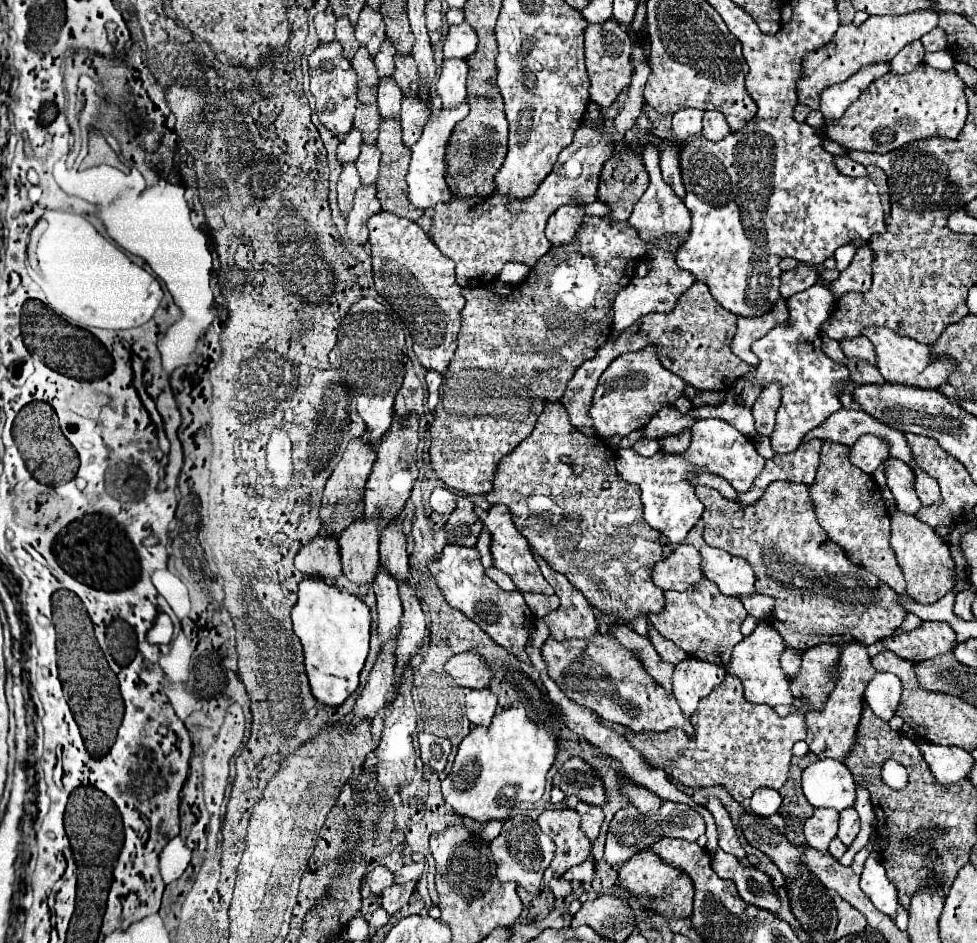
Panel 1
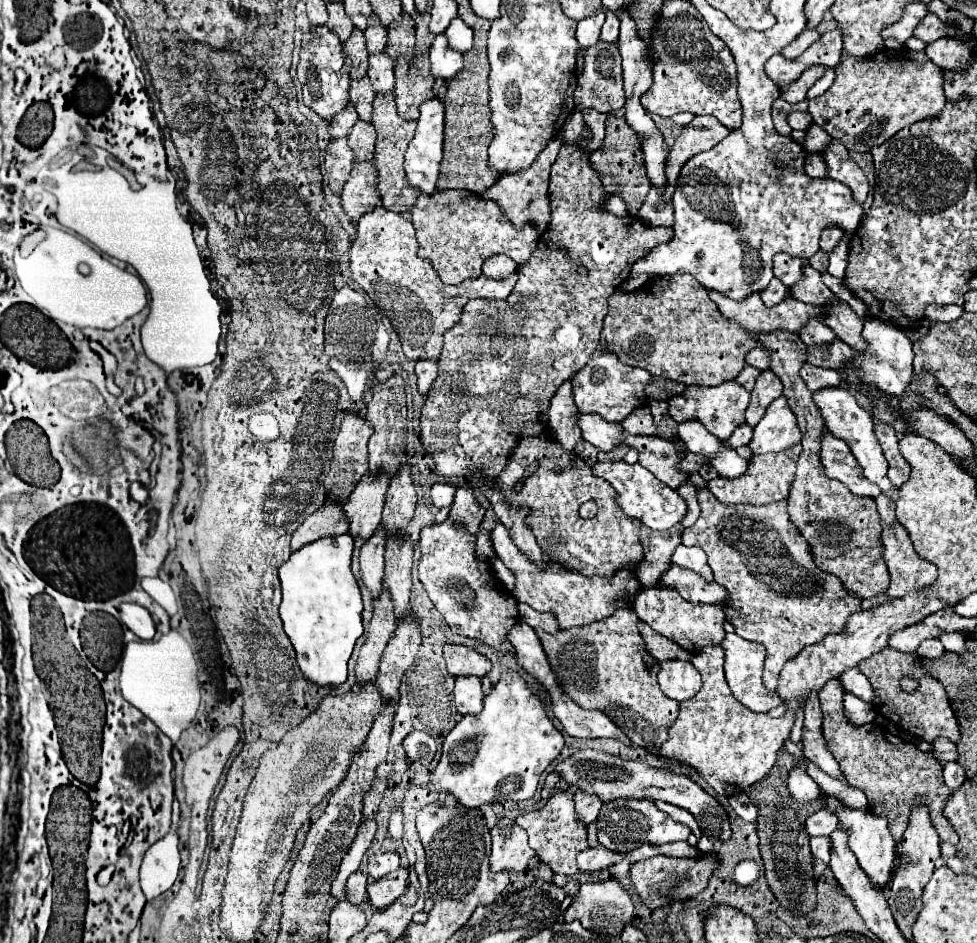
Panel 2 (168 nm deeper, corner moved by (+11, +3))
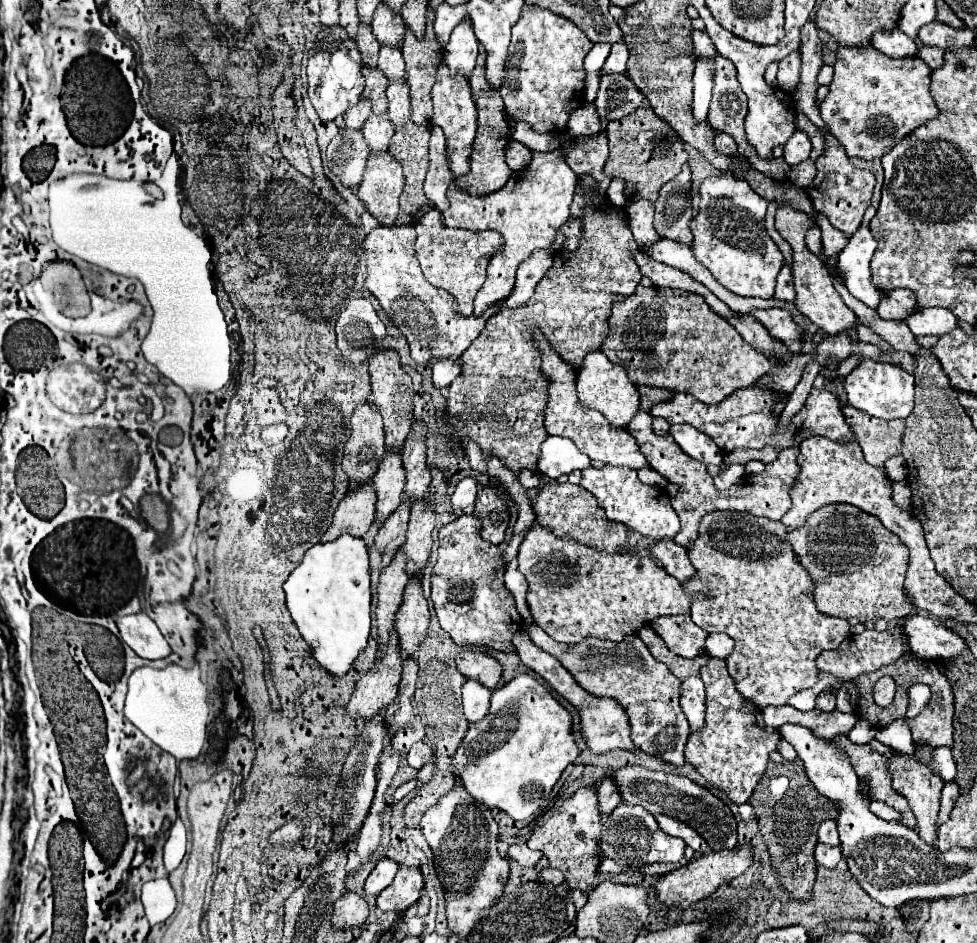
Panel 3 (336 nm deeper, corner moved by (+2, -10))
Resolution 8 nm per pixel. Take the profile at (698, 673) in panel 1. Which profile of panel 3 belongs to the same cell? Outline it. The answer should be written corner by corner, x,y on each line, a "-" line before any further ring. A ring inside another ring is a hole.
692,676
682,682
680,688
680,706
688,718
690,724
690,734
700,732
704,728
704,710
706,710
706,692
704,692
704,682
698,676

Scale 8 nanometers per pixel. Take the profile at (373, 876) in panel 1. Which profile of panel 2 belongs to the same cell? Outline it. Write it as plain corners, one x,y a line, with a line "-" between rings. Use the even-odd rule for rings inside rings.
361,871
353,873
349,877
349,881
347,881
347,897
349,897
349,901
355,903
355,905
361,905
367,899
365,887
367,887
367,875
361,873

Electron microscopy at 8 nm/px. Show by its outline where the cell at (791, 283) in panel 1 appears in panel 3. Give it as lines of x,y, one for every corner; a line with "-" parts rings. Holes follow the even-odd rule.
754,308
750,312
766,330
772,338
780,340
786,344
790,354
802,354
802,328
794,322
792,314
784,308
768,308
768,310
758,310

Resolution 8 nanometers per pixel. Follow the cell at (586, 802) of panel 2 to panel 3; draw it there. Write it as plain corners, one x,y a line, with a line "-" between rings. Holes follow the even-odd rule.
612,776
602,778
600,786
598,786
598,806
600,806
600,814
608,816
608,812
612,812
618,804
622,802
622,796
614,784

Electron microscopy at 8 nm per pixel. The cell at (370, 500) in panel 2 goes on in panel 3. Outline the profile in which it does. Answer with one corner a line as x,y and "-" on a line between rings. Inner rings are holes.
396,448
386,450
386,456
382,458
378,466
380,468
372,480
378,494
376,518
386,520
386,516
390,516
400,504
404,484
406,484
406,472
402,468
402,456

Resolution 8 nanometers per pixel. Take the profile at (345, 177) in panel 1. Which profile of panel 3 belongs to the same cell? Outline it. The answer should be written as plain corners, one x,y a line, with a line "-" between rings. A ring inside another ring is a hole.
340,128
338,136
332,138
326,150
328,166
334,166
336,176
348,188
360,184
368,154
370,150
362,136
362,130
352,130
352,128

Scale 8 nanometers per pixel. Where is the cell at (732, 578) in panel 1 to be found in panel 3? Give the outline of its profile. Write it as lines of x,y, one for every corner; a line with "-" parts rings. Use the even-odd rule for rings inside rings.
658,540
648,546
648,552
652,558
660,562
660,566
670,572
670,576
678,578
680,582
694,576
694,568
680,544
674,544
674,540

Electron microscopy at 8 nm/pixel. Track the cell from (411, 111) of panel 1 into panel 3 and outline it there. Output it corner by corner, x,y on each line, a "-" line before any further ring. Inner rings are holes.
428,6
426,10
426,32
422,38
416,38
412,30
406,28
404,32
404,40
402,40
402,54
406,60
406,82
410,86
410,102
412,102
412,120
416,124
430,124
432,118
432,98
430,98
430,90
436,82
436,70
442,62
442,46
438,44
436,36
434,36
434,10

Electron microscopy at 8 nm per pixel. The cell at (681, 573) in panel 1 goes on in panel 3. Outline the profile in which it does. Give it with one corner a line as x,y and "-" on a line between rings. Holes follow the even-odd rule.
638,410
634,420
630,420
630,424
626,426
626,430
638,442
638,446
640,446
642,454
646,456
650,468
654,468
668,482
678,486
678,492
670,498
670,504
672,504
674,512
678,512
678,518
680,518
680,530
674,536
674,540
680,546
686,548
688,544
692,544
692,540
696,540
696,536
698,536
698,520
708,512
748,512
748,514
754,514
754,516
780,520
786,514
786,510
790,510
790,506
792,506
790,486
794,484
794,478
798,476
798,464
796,464
798,448
782,450
774,462
766,464
766,470
762,474
744,474
744,478
738,484
734,484
734,488
718,490
718,488
714,488
712,476
706,470
706,464
686,456
682,452
682,448
678,448
678,444
674,442
672,436
668,436
668,434
666,436
656,436
652,432
650,424
652,424
652,416
648,412

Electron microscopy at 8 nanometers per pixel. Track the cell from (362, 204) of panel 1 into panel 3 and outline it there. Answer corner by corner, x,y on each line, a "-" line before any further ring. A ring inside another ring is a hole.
390,152
370,154
364,170
358,198
366,204
368,212
382,224
392,226
398,216
398,198
404,190
402,164

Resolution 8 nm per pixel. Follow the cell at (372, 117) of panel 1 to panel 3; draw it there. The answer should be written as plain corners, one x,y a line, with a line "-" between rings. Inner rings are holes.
362,66
362,72
364,72
364,80
366,80
366,88
364,88
362,96
366,100
370,100
372,112
376,112
376,114
386,112
386,108
388,108
388,100
386,100
386,94
384,94
384,90
388,86
386,76
382,76
380,70
366,68
366,66

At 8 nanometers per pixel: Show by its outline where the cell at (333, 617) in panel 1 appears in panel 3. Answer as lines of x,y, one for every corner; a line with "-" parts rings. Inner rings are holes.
342,534
334,542
324,542
312,546
304,560
290,572
284,582
288,610
302,632
302,638
312,646
312,656
324,666
332,676
344,676
350,664
366,648
370,636
370,566
368,566
368,544
364,538

